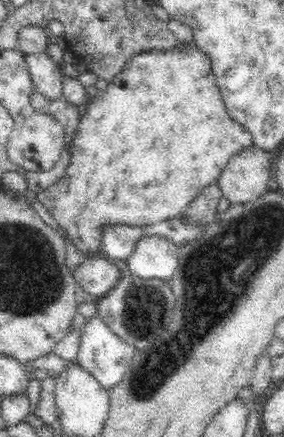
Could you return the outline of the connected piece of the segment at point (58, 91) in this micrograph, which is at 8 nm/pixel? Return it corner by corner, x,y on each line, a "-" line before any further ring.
46,51
41,54
27,54
25,61
32,76
34,92
39,92
48,101
55,101
63,96
63,74
60,66
50,59

